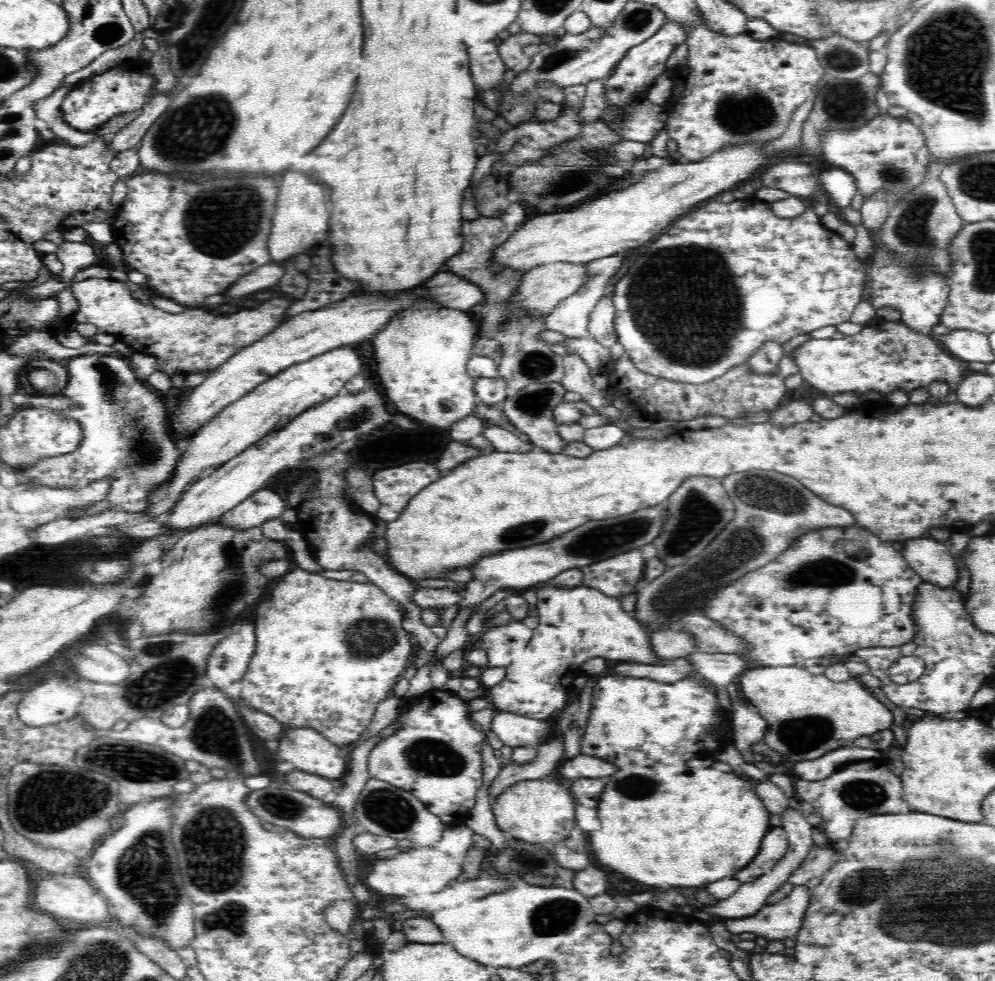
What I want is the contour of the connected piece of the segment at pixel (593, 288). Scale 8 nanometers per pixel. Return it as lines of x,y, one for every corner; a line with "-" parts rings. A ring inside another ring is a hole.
616,254
588,263
587,281
578,292
568,296
568,299
560,302
557,308
546,316
545,326
547,329
558,331
565,337
570,338
580,338
587,335
589,314
593,312
596,304
605,296
606,286
610,284
610,280
614,278
622,264
624,264
624,254

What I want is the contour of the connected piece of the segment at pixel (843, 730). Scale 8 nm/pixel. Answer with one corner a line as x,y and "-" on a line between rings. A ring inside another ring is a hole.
754,666
738,677
738,683
746,700
764,720
768,720
768,732
764,734
764,742
791,762
820,758
826,752
836,750
858,736
870,736
878,730
890,728
892,724
890,710
856,680
832,682
824,675
812,676
808,670
798,666
768,666
768,668

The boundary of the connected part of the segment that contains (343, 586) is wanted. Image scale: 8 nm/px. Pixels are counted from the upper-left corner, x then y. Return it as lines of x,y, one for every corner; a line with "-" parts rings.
293,566
282,580
274,584
270,598
258,603
256,608
256,646
255,653
248,665
248,670
240,679
242,690
240,699
246,705
272,716
282,725
290,728
306,728
320,732
329,742
345,749
356,746
356,742
370,726
371,720
378,708
378,702
393,695
392,687
399,681
413,659
416,644
408,631
409,624
405,612
400,609
401,604
389,597
378,585
370,582
340,581
310,573
299,566

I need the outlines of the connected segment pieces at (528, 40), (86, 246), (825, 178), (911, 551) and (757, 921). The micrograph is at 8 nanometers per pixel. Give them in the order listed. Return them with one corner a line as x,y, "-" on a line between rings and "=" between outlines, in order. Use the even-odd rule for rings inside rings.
519,32
503,41
498,41
498,52
506,68
516,73
525,71
531,63
531,58
524,53
524,46
534,43
541,43
540,36
528,32
=
91,241
64,242
56,253
58,260
64,265
64,270
59,275
61,280
72,282
77,272
98,263
96,250
91,246
=
830,166
826,172
820,174
819,183
822,183
830,196
829,204
839,206
842,210
850,208
850,202
858,194
856,179
842,167
=
915,538
903,542
901,553
905,561
923,581
945,589
956,584
958,566
950,556
946,544
930,538
=
794,885
786,898
773,905
763,906
756,914
739,919
724,919
732,934
752,932
768,940
784,940
800,932
811,898
806,885

